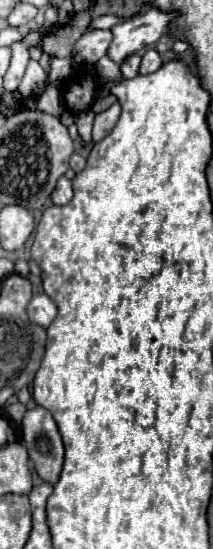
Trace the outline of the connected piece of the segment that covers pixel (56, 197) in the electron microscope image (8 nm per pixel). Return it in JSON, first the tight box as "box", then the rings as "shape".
{"box":[51,177,73,205],"shape":[[[61,177],[57,181],[57,187],[51,193],[51,201],[53,201],[53,205],[67,205],[71,201],[71,197],[73,197],[71,181],[67,177]]]}

